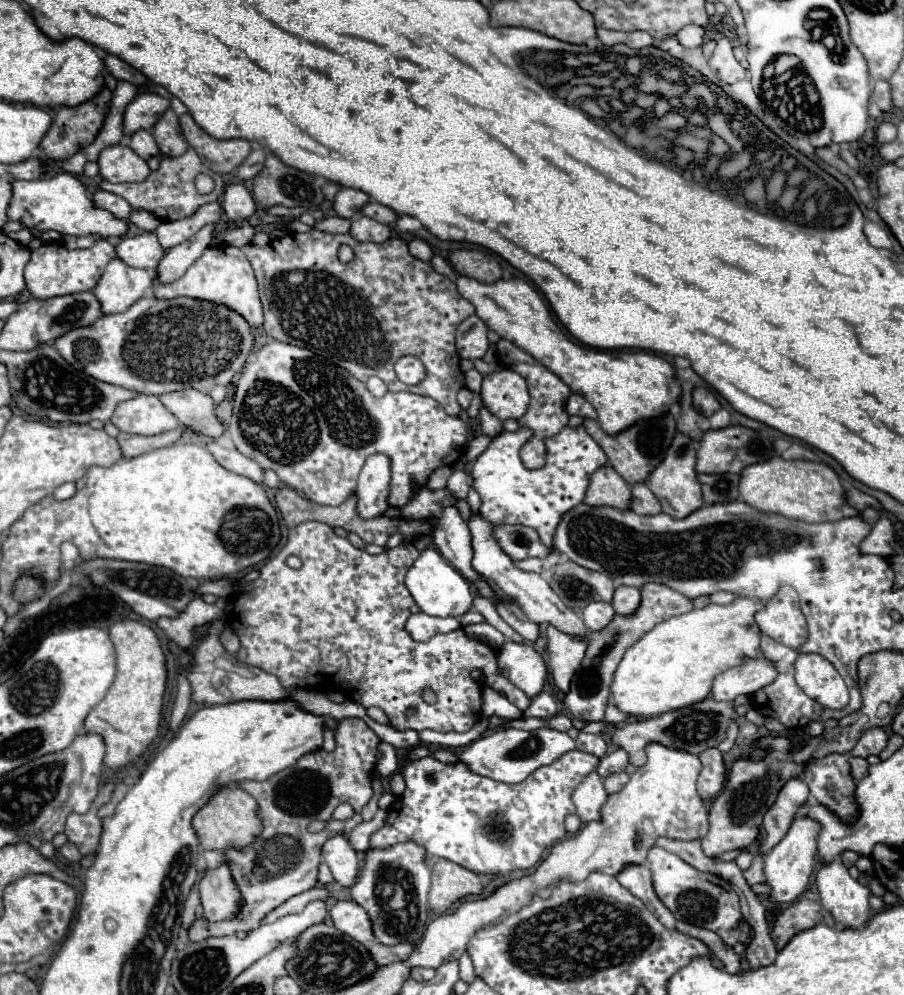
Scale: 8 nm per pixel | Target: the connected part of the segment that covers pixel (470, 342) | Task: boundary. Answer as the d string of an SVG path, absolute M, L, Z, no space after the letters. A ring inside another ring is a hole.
M476 314L466 318L456 330L456 348L460 358L470 358L470 360L482 358L488 350L486 332L488 332L486 324Z

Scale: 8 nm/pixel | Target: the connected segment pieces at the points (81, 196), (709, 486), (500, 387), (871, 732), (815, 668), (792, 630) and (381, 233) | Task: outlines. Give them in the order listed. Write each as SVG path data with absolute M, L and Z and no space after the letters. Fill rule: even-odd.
M60 172L50 178L40 180L14 180L12 182L12 200L8 208L8 218L22 222L30 230L54 230L60 234L72 236L100 236L100 238L118 238L128 232L128 222L116 218L104 208L98 208L90 198L86 186L68 172Z
M698 474L698 480L702 484L702 494L706 504L718 504L718 502L732 502L740 498L738 492L738 480L740 474L722 474L722 476L706 476Z
M502 368L498 372L484 376L480 394L484 406L500 420L518 420L528 410L526 382L514 370Z
M868 728L860 740L856 742L856 746L852 748L852 756L860 756L860 758L868 758L870 754L880 754L888 744L888 734L884 728Z
M802 654L796 660L796 682L816 702L840 710L848 704L848 688L836 668L818 654Z
M784 586L766 602L764 610L756 614L756 622L766 636L790 648L802 646L808 638L806 618L798 606L798 594L790 586Z
M356 216L352 220L350 234L360 242L378 242L378 244L382 244L390 238L390 226L380 224L378 220L368 218L368 216Z

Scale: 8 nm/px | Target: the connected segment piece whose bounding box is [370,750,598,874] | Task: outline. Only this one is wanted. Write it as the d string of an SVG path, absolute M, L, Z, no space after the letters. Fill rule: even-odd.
M580 750L566 752L556 762L538 768L534 774L530 774L520 784L502 784L496 780L490 780L486 776L478 776L466 768L466 764L444 764L432 756L410 762L402 774L406 780L406 790L388 810L388 820L384 828L380 828L370 838L370 848L384 848L392 846L404 840L414 840L420 846L426 848L426 854L448 858L472 872L478 874L506 874L510 870L518 868L532 868L542 860L542 852L554 846L558 840L566 838L564 818L566 814L574 812L572 804L572 792L574 788L584 780L586 774L590 774L598 766L598 758L590 756Z

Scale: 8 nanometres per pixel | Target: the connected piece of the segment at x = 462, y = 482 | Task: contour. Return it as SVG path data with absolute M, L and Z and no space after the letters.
M454 470L454 472L452 472L452 476L448 478L448 490L450 490L456 498L468 498L470 482L468 482L466 470Z

